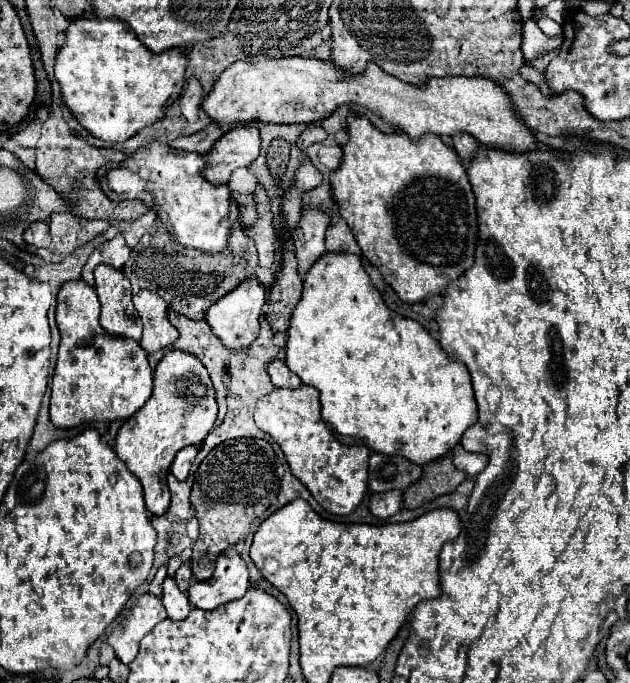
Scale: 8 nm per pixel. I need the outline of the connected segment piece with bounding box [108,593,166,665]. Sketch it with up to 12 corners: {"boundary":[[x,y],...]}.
{"boundary":[[140,595],[132,613],[108,637],[128,665],[142,637],[164,619],[162,601]]}

